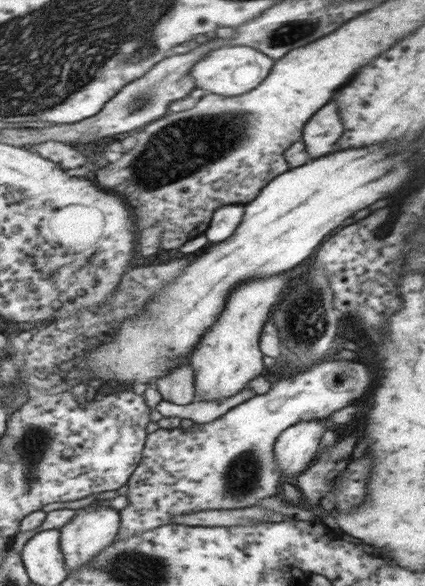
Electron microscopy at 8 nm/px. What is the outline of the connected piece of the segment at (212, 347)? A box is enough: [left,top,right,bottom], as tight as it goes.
[190,271,290,402]

